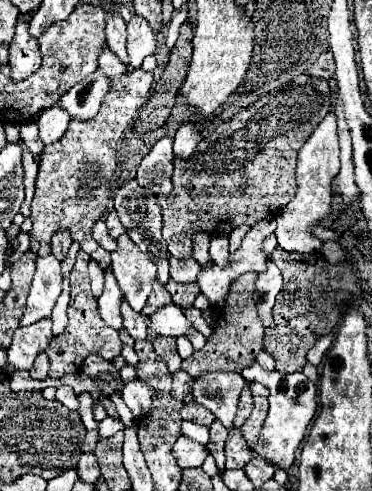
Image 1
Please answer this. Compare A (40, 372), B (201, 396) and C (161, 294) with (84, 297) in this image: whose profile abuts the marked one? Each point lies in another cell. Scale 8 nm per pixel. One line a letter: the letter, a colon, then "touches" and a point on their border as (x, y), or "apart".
A: touches (49, 362)
B: apart
C: apart

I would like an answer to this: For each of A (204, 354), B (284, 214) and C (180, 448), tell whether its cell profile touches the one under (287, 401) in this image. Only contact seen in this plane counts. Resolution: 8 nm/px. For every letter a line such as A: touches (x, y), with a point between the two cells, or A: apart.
A: touches (248, 366)
B: apart
C: apart

